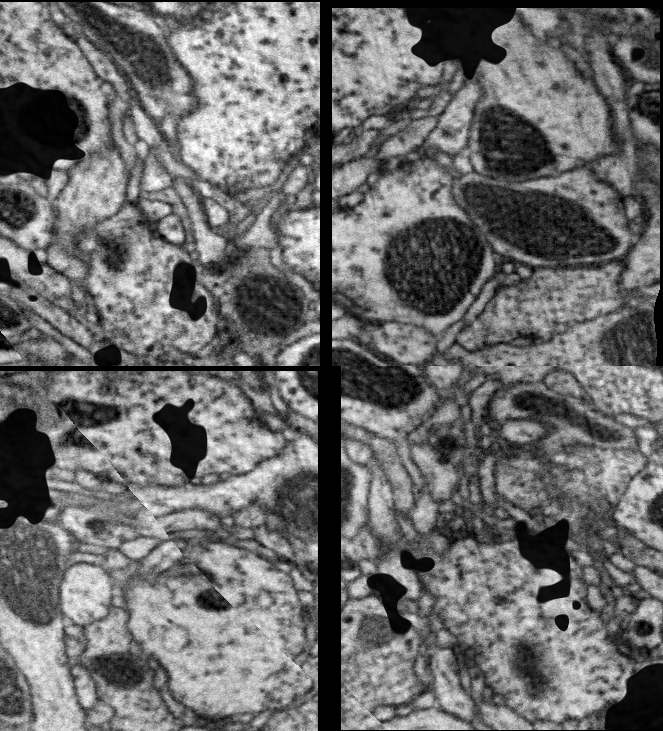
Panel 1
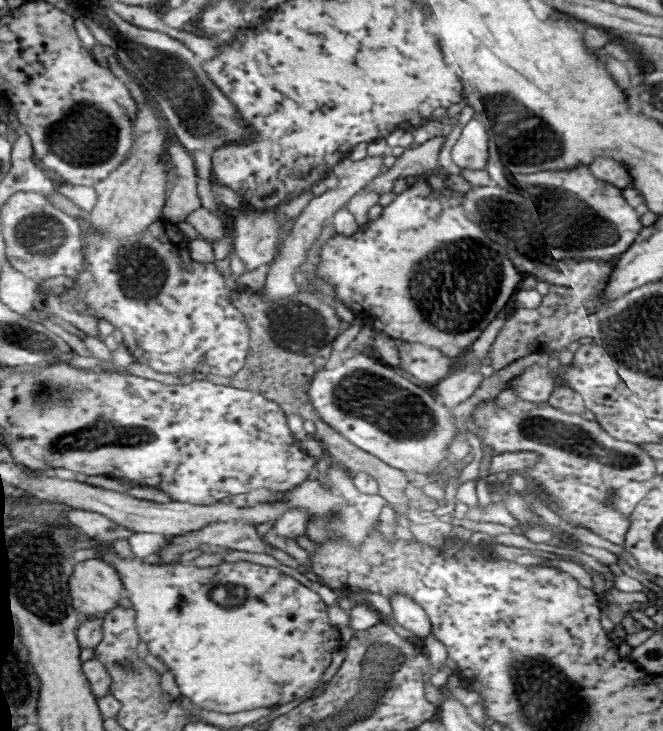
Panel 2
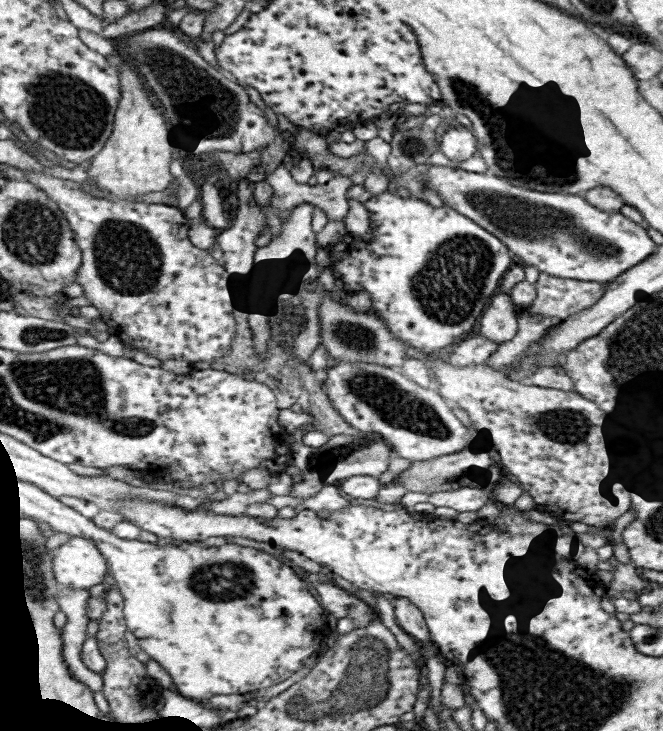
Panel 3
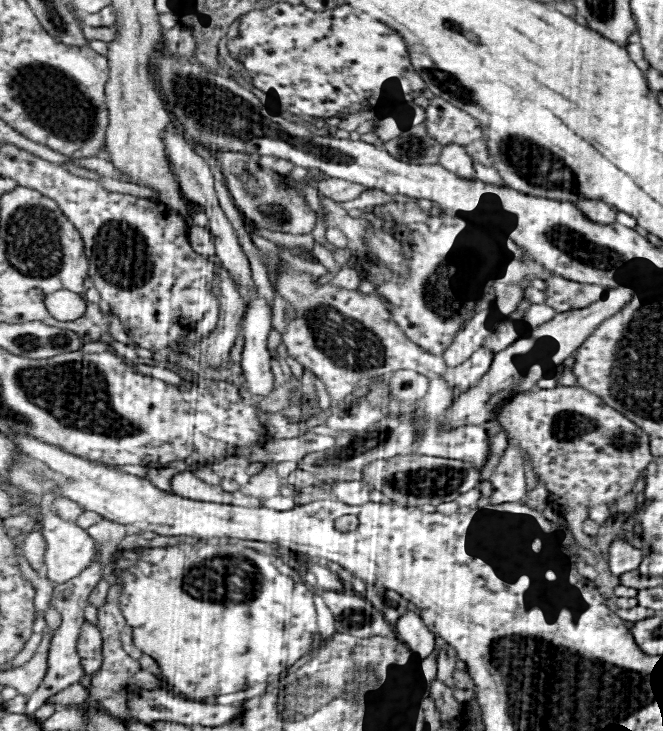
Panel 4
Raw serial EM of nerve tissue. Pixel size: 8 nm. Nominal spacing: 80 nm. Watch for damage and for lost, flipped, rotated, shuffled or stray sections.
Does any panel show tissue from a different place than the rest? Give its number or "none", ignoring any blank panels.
none

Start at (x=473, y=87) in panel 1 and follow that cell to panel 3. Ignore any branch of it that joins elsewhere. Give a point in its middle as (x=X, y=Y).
(x=458, y=145)

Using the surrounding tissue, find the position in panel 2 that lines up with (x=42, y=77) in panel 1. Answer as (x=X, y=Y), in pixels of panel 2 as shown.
(x=72, y=100)

